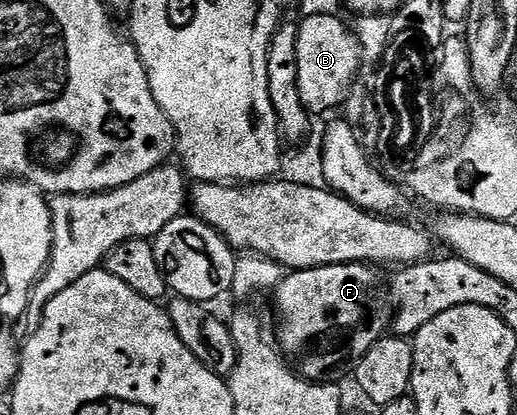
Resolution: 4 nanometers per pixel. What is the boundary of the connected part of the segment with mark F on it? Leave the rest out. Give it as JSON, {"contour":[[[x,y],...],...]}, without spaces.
{"contour":[[[332,264],[322,268],[290,271],[277,285],[277,316],[281,319],[281,325],[277,328],[277,336],[281,339],[279,351],[301,379],[328,381],[332,377],[329,375],[336,368],[360,360],[367,354],[367,350],[371,350],[371,346],[375,346],[377,340],[386,335],[391,296],[386,281],[384,284],[377,272],[380,271],[376,267],[367,264]]]}

